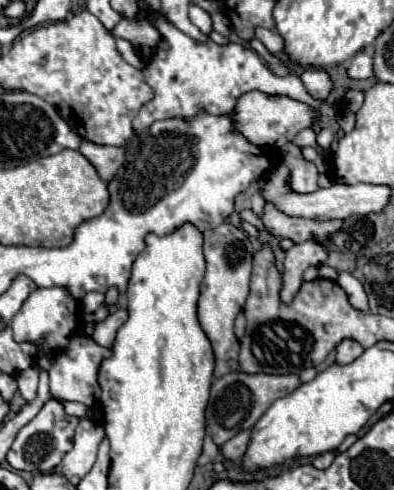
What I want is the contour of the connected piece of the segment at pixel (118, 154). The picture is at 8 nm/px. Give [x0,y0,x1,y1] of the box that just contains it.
[79,140,125,182]

